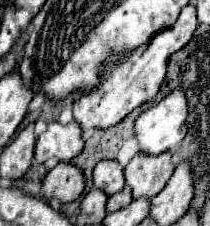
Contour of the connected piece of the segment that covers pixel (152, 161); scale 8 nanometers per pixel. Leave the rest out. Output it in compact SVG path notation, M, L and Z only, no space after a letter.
M139 151L125 167L125 181L133 189L133 199L155 197L163 191L173 171L173 153L161 153L151 157L149 153Z

